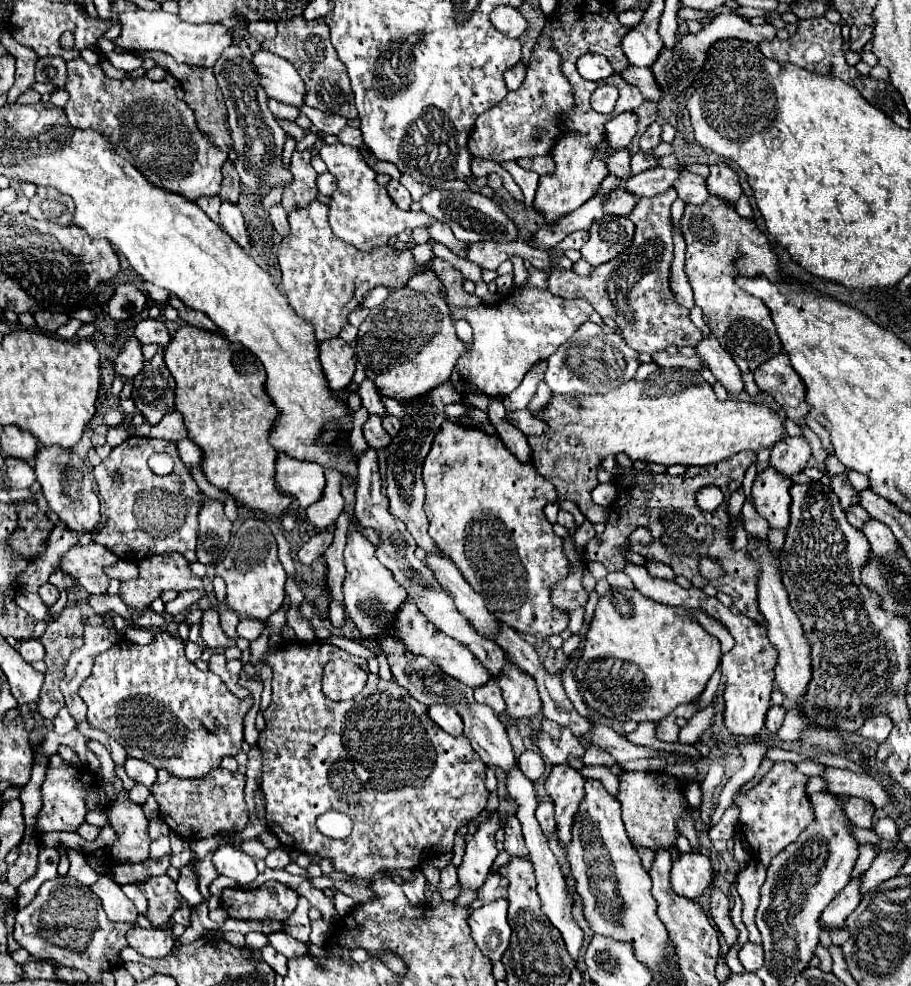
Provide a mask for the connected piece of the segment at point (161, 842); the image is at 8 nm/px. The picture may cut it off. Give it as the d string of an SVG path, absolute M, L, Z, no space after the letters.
M160 835L156 841L150 843L150 857L158 859L158 857L164 857L170 853L170 841L168 841L168 835Z

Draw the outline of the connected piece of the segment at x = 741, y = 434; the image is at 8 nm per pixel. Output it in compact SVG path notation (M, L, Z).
M676 367L676 369L656 369L644 383L628 381L626 385L610 391L606 395L594 397L558 397L552 395L552 401L546 405L540 419L548 423L548 431L542 437L528 437L532 447L532 465L536 465L538 473L550 481L558 491L558 501L570 499L574 501L588 521L604 523L608 518L607 509L595 504L591 491L598 485L596 469L608 455L626 453L632 461L644 463L662 463L662 465L712 465L722 459L734 457L740 451L770 449L774 443L782 441L788 433L784 429L784 421L780 413L764 403L748 403L736 399L720 401L714 393L714 387L702 379L698 371Z

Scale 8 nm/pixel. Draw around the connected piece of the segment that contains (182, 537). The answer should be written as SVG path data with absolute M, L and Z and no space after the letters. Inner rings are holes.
M128 437L124 443L112 449L112 453L102 459L94 469L98 483L98 493L102 499L102 525L98 527L94 541L108 547L120 559L132 563L142 561L150 555L162 553L182 553L188 561L196 561L196 533L198 533L198 513L202 509L204 495L198 483L192 479L190 471L180 461L176 441L152 439L152 437ZM166 451L174 459L174 469L168 475L156 475L148 467L148 457L152 453ZM120 471L124 483L120 487L112 485L110 473Z

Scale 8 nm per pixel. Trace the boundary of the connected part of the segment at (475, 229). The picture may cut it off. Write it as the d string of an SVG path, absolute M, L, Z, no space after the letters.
M432 189L420 199L422 209L432 215L438 221L446 221L454 233L456 239L464 243L474 243L474 241L494 241L494 243L514 243L518 239L518 227L516 223L500 209L500 205L484 197L480 193L474 193L470 189L466 191L440 191Z

